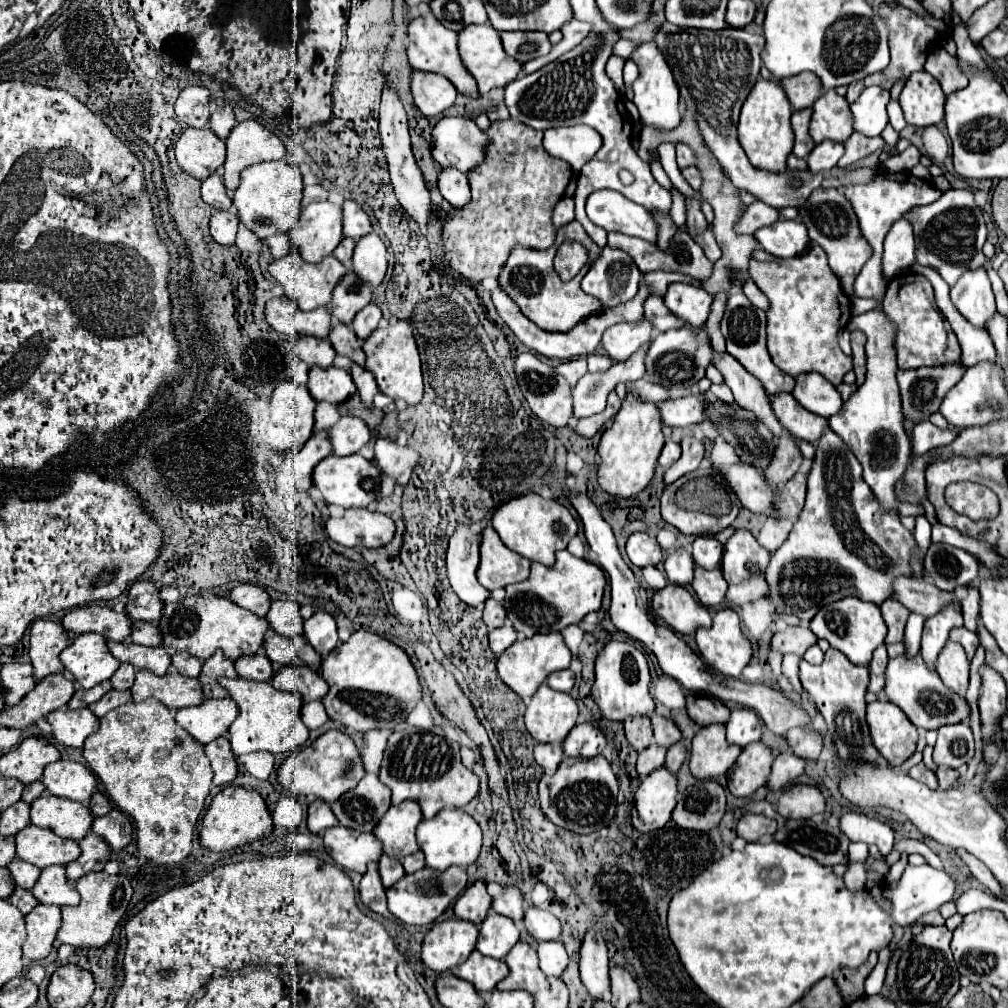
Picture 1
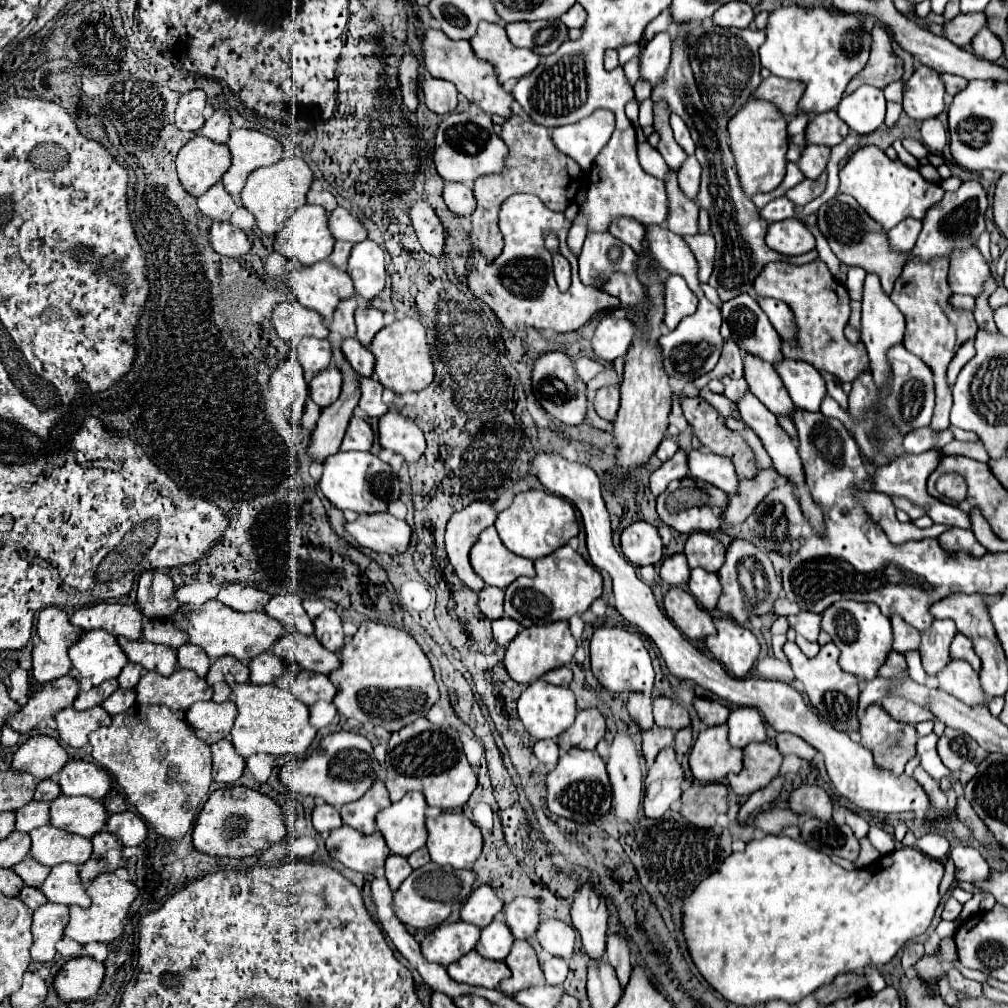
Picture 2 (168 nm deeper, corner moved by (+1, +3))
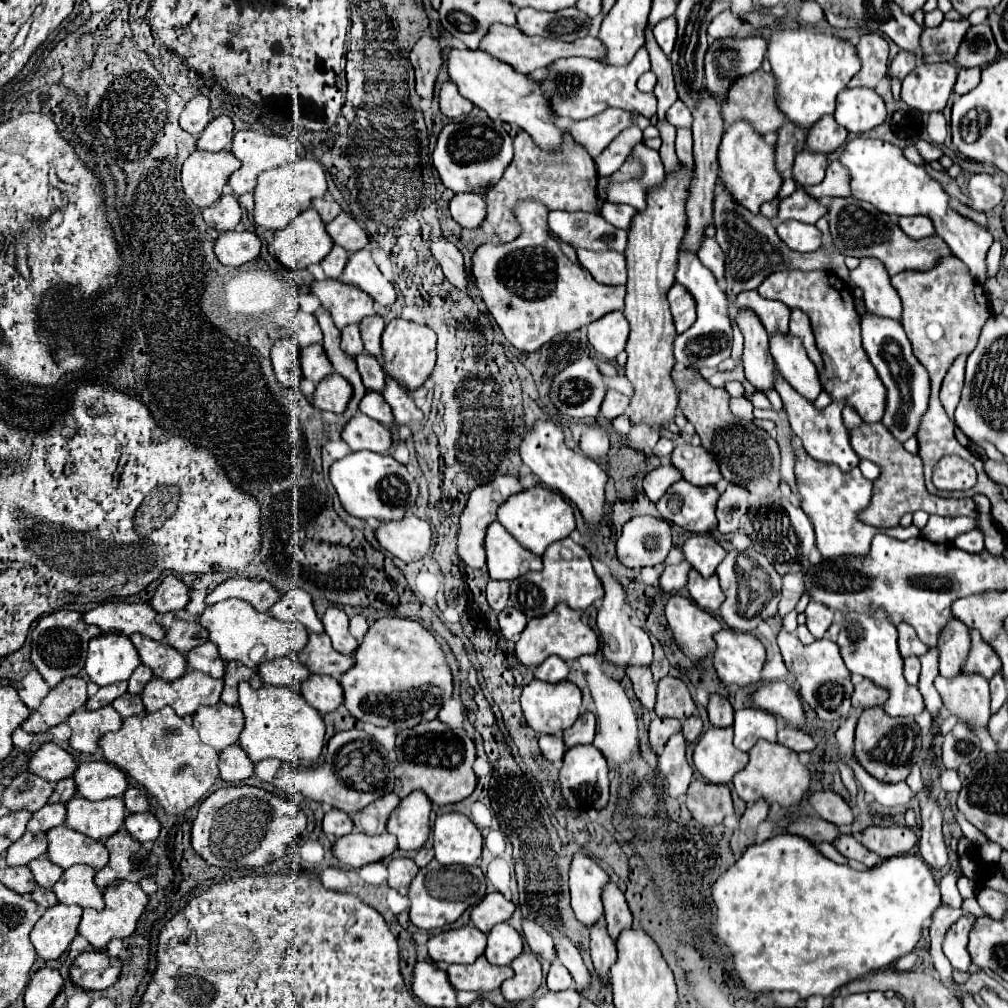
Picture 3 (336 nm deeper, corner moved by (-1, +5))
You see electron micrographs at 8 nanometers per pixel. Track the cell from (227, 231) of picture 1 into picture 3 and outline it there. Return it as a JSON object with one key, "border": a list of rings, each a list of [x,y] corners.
{"border":[[[249,231],[221,233],[215,243],[217,259],[229,267],[239,267],[243,263],[253,261],[259,255],[259,249],[261,249],[259,237]]]}

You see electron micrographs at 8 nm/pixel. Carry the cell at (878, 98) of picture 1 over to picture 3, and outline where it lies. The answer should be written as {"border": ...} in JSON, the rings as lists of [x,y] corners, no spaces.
{"border":[[[855,87],[855,89],[843,89],[843,93],[839,93],[833,117],[847,131],[865,133],[881,125],[887,117],[887,111],[883,99],[873,89]]]}

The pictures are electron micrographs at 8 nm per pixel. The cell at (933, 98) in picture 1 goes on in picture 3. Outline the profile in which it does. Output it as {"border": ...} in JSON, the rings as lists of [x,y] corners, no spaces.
{"border":[[[919,63],[901,87],[901,99],[923,113],[943,111],[953,85],[957,81],[957,67],[951,63]]]}

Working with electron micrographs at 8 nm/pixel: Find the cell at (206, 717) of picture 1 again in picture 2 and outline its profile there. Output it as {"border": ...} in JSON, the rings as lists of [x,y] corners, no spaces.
{"border":[[[199,701],[185,711],[185,717],[195,735],[207,745],[213,745],[229,735],[237,717],[237,705],[233,701]]]}

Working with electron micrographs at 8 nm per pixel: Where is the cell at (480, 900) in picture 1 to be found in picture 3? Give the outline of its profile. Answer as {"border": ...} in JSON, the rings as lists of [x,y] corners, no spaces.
{"border":[[[489,893],[473,911],[471,921],[483,933],[489,933],[497,923],[507,921],[515,911],[515,905],[507,901],[501,893]]]}

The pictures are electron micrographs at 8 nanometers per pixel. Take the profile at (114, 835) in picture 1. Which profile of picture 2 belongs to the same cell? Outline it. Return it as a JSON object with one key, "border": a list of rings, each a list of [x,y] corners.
{"border":[[[133,811],[109,815],[105,829],[109,833],[117,835],[123,845],[139,845],[147,837],[147,827],[145,827],[143,819]]]}

